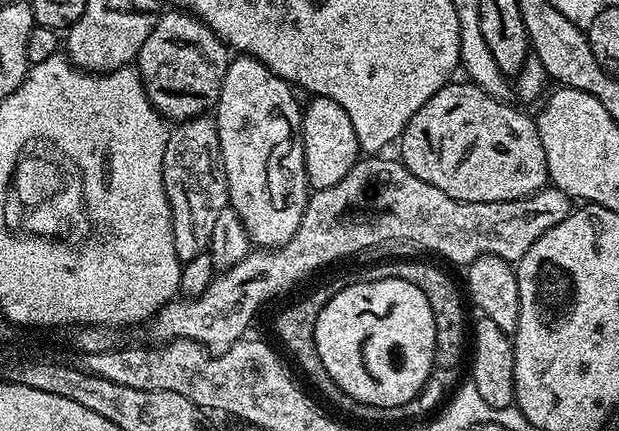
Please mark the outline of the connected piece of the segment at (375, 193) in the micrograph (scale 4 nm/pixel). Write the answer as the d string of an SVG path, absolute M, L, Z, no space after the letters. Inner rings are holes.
M364 156L356 161L354 168L325 190L317 190L308 199L308 206L302 216L298 230L290 237L288 243L276 249L253 249L238 264L227 267L197 298L177 297L167 302L156 317L151 319L152 334L157 343L174 342L177 338L185 338L191 342L199 342L201 346L212 352L219 352L239 342L244 330L252 322L252 317L259 312L260 306L267 304L271 298L279 296L283 290L291 288L295 282L303 280L307 274L344 258L347 254L356 254L367 246L380 246L383 242L413 242L424 250L433 250L441 254L448 262L457 262L460 268L467 267L469 262L481 258L484 254L493 254L510 263L517 263L534 244L554 224L562 224L566 216L574 209L573 199L568 197L554 185L547 185L536 194L518 200L505 202L463 202L446 196L434 184L426 184L426 180L418 180L414 172L404 167L403 162L395 157Z

